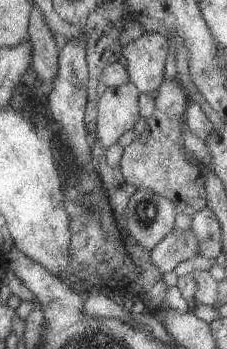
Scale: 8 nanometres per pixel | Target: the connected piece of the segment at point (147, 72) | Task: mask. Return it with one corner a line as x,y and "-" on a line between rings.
145,31
137,39
121,46
129,81
139,93
153,95
162,83
168,40
156,31

